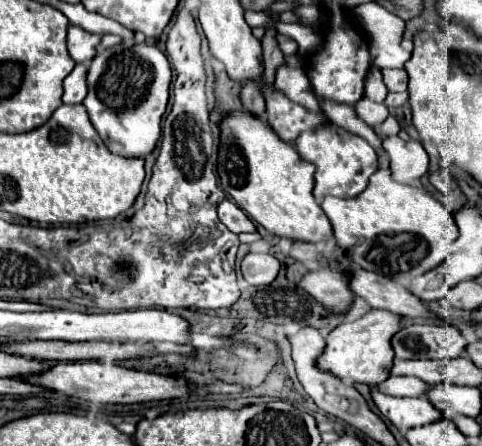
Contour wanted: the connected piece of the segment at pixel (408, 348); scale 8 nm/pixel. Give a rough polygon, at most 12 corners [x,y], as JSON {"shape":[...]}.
{"shape":[[450,323],[408,325],[392,339],[398,359],[462,357]]}

